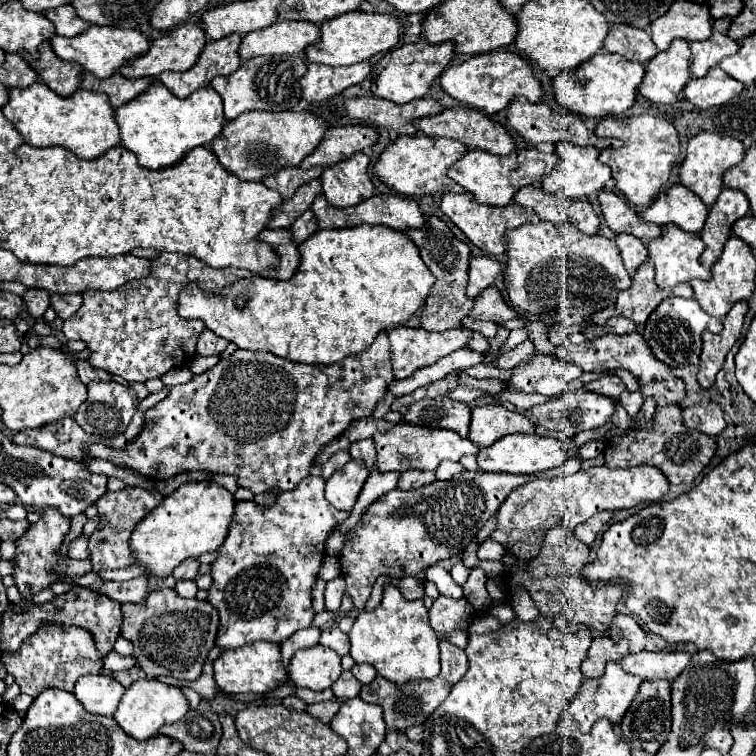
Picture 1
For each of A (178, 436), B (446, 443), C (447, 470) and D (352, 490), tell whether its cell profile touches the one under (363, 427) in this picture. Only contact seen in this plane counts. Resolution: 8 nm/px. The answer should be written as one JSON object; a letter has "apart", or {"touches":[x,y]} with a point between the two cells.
{"A":{"touches":[355,420]},"B":{"touches":[383,431]},"C":"apart","D":"apart"}

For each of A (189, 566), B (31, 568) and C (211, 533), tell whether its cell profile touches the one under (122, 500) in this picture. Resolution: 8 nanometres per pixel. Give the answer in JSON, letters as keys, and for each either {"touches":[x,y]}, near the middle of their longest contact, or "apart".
{"A":"apart","B":{"touches":[90,563]},"C":{"touches":[135,527]}}

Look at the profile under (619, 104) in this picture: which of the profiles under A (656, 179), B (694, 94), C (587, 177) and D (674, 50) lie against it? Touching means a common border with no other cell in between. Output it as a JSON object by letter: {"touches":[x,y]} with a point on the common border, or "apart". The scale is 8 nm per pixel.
{"A":{"touches":[610,117]},"B":"apart","C":"apart","D":{"touches":[641,80]}}

